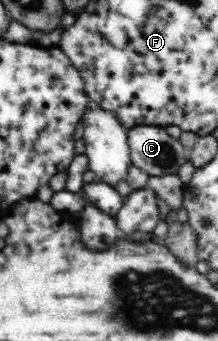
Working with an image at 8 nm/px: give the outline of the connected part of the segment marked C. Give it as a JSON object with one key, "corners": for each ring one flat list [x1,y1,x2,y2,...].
{"corners":[[138,124,137,126,130,127,127,130,127,138,131,152,131,162,140,167,143,171,146,171,149,176,165,176,174,175,182,167,182,164,188,163,189,155,185,147,182,146,180,140,176,140,166,132,166,129,152,126,152,124]]}

